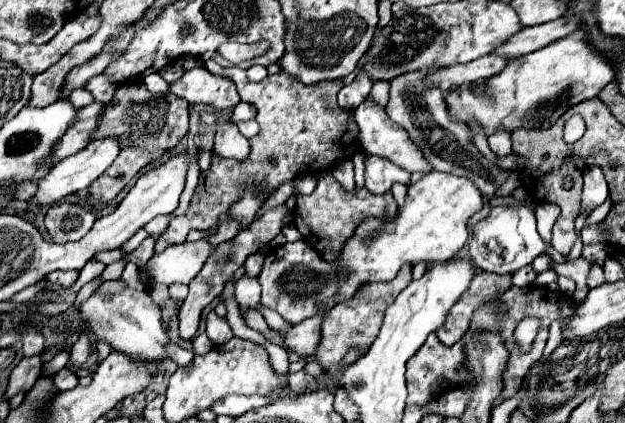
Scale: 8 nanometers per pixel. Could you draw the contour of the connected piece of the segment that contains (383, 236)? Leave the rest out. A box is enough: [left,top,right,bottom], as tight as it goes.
[259,170,483,324]

